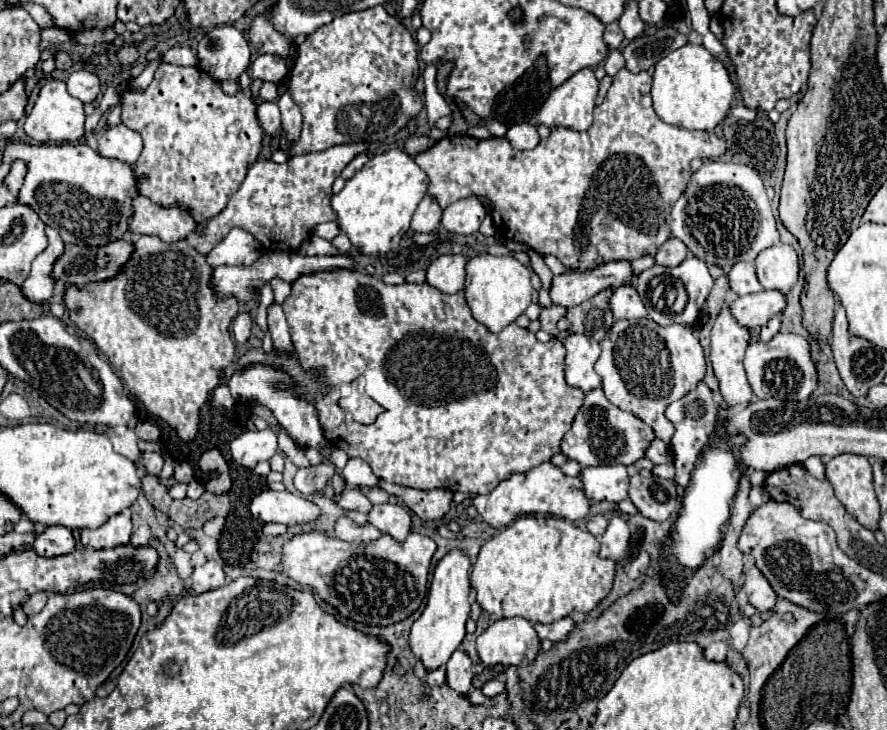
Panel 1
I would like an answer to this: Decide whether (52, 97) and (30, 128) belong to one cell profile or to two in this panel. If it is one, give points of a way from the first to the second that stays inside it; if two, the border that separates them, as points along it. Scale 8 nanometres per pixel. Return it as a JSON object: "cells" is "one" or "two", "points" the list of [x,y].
{"cells":"one","points":[[30,126]]}

